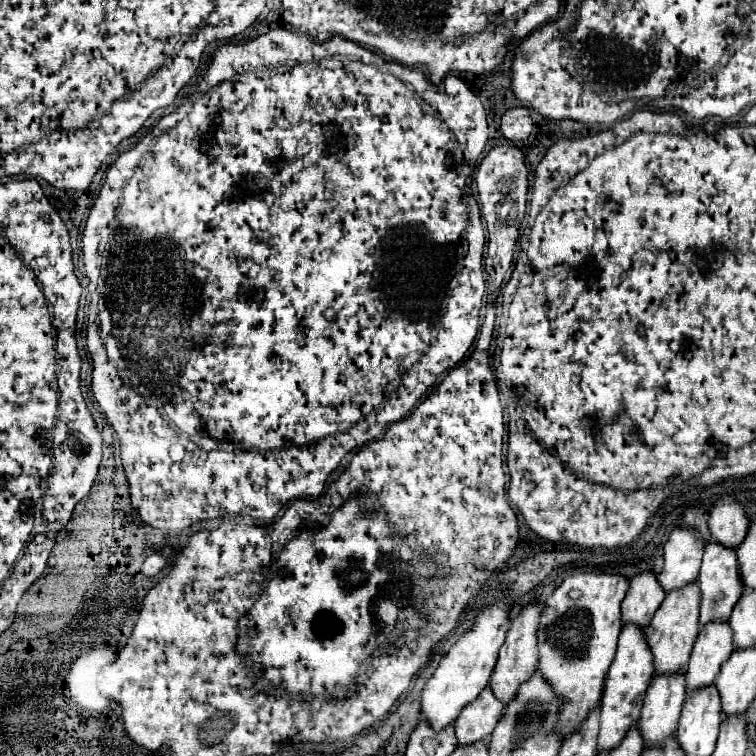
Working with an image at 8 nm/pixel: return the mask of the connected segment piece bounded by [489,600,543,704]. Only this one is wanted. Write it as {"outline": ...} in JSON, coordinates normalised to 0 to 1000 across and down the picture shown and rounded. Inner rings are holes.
{"outline":[[[702,794],[697,802],[692,802],[692,807],[679,820],[679,825],[671,836],[671,847],[660,862],[660,873],[655,878],[655,889],[649,892],[649,902],[647,902],[649,913],[665,931],[671,931],[671,926],[676,926],[676,921],[681,921],[681,910],[687,910],[687,905],[692,905],[692,899],[700,899],[702,889],[710,884],[710,873],[713,873],[710,833],[713,833],[716,807],[718,807],[718,802],[710,794]]]}

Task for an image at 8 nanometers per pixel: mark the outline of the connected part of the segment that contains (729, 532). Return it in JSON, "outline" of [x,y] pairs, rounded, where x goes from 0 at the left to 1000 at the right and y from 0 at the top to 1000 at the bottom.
{"outline":[[[954,656],[943,675],[938,677],[940,714],[959,720],[962,725],[975,725],[991,698],[991,685],[985,683],[983,667],[970,656]]]}

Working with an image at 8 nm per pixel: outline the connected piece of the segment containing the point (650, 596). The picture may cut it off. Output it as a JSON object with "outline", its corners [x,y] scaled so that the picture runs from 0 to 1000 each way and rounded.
{"outline":[[[864,754],[840,759],[832,770],[827,794],[821,796],[824,823],[840,823],[856,831],[856,825],[861,825],[866,807],[874,802],[877,791],[880,780],[874,778],[869,759]]]}

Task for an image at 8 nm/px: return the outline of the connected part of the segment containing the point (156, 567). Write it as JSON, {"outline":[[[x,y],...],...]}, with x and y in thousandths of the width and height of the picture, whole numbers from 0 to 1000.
{"outline":[[[205,730],[205,733],[194,735],[194,741],[189,746],[189,759],[192,762],[208,762],[216,751],[218,751],[218,738],[213,735],[213,730]]]}

